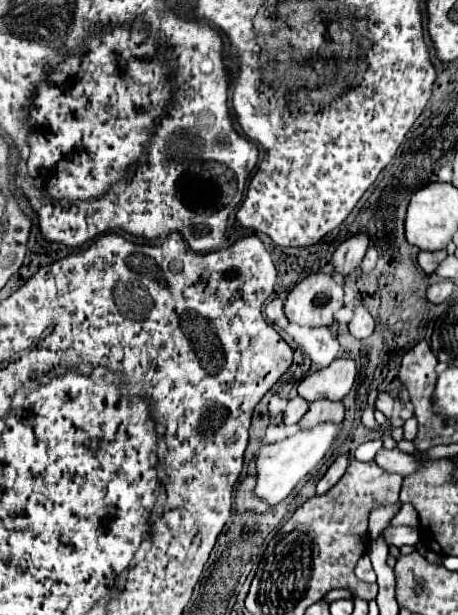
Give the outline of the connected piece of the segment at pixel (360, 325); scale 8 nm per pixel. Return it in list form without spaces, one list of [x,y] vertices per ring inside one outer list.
[[[357,306],[357,308],[355,308],[355,316],[353,316],[353,320],[349,322],[349,332],[351,332],[357,340],[363,340],[363,338],[369,338],[369,336],[373,334],[373,328],[375,328],[373,316],[367,312],[365,306]]]

